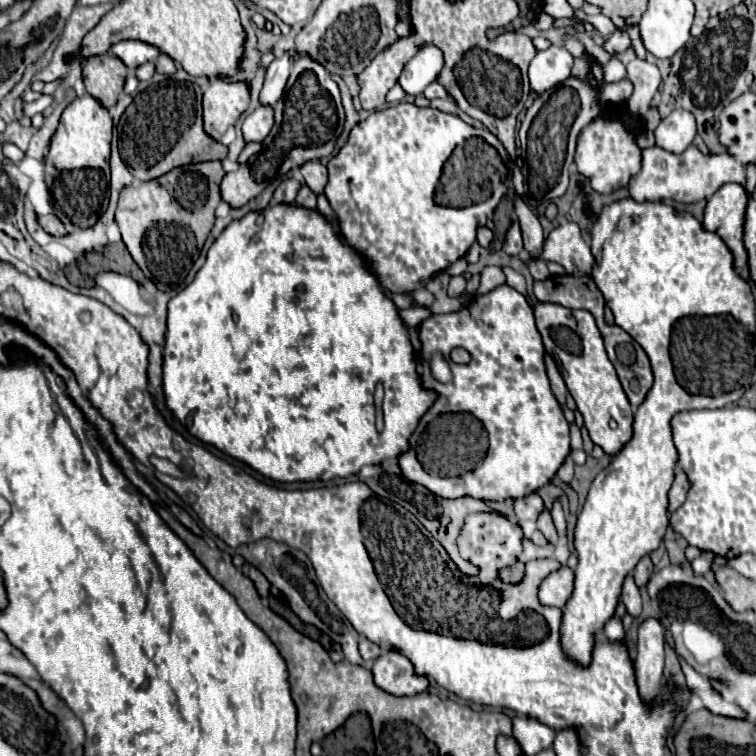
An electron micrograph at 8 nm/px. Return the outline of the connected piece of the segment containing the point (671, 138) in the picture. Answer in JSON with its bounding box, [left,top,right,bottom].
[654,110,696,154]

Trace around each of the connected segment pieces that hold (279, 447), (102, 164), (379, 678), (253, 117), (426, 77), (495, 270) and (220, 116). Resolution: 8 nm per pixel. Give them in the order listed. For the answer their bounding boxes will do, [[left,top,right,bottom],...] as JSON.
[[162,204,436,482],[44,94,112,226],[372,650,428,696],[242,106,274,142],[398,44,444,96],[478,266,506,294],[204,80,250,140]]

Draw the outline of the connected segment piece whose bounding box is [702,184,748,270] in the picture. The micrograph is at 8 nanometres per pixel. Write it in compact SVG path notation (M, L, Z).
M724 184L706 202L702 226L708 232L716 232L734 256L736 270L744 268L748 254L742 242L746 212L746 190L740 184Z

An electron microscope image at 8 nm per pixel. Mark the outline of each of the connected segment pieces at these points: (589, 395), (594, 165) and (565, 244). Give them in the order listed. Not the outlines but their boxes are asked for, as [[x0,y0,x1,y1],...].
[[533,302,632,454],[574,118,642,194],[542,222,594,276]]

